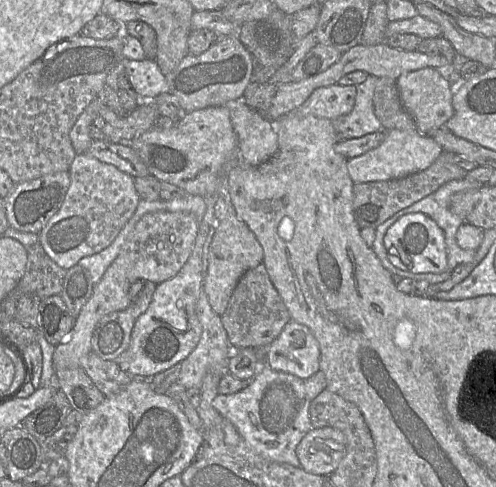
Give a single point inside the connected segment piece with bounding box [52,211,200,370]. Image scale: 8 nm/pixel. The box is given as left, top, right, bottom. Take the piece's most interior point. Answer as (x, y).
(160, 244)

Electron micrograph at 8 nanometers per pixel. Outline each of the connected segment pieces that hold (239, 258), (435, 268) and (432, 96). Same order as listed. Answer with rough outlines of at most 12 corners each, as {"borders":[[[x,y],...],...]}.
{"borders":[[[231,202],[216,224],[203,291],[221,317],[263,248]],[[423,213],[386,232],[388,260],[412,274],[447,271],[443,230]],[[438,69],[405,72],[396,82],[420,133],[453,116],[455,88]]]}

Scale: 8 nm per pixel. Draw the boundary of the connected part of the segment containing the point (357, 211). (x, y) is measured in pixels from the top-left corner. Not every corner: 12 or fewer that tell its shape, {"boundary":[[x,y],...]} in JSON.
{"boundary":[[443,151],[429,168],[402,179],[354,184],[361,229],[467,172]]}

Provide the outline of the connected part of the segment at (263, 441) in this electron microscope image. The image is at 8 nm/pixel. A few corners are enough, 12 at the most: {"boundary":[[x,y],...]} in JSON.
{"boundary":[[264,365],[212,405],[254,452],[301,467],[303,379]]}

